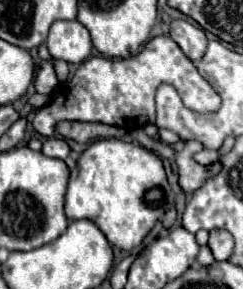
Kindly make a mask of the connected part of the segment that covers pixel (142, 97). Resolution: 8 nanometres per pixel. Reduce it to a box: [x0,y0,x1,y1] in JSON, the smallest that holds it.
[33,36,221,138]

